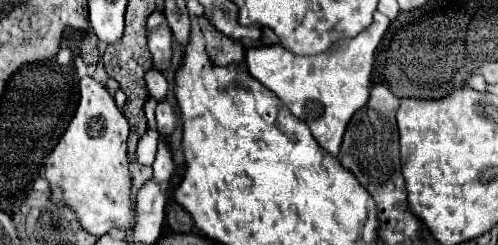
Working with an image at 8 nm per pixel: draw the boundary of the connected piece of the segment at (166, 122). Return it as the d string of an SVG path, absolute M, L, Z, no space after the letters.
M159 101L155 115L157 115L157 131L161 135L171 135L177 127L177 119L179 119L175 107L169 101Z

